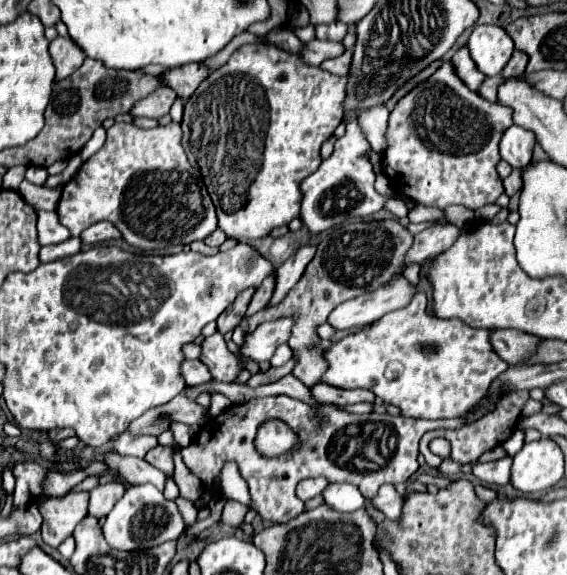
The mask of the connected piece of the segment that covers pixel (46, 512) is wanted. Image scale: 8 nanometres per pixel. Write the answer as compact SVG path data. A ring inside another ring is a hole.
M68 492L66 496L62 498L48 498L40 504L40 514L44 518L42 522L42 540L52 546L52 548L58 548L60 542L68 536L72 536L76 524L88 514L88 492Z

